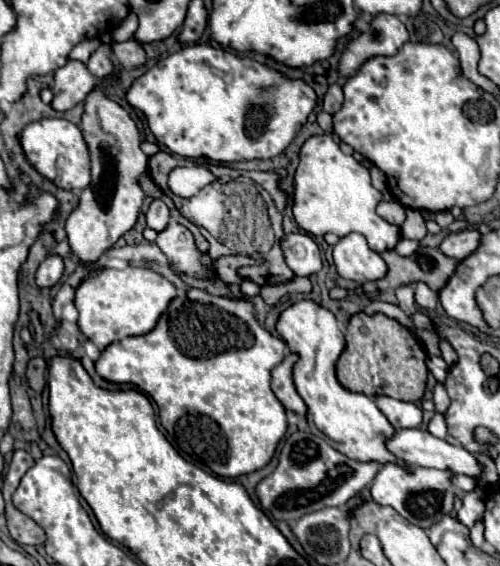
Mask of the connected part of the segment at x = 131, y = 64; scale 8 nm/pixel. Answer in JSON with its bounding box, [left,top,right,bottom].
[113,40,147,70]

